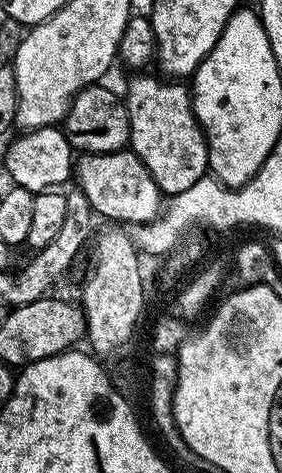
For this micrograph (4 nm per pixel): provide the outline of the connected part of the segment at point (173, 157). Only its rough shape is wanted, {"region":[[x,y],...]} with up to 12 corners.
{"region":[[138,73],[124,91],[129,150],[163,196],[208,175],[182,81]]}

